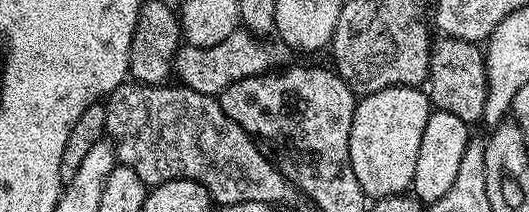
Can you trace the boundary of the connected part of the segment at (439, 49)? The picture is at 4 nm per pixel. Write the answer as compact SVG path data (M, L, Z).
M437 37L432 43L426 93L435 109L451 112L465 124L476 121L479 123L484 117L488 99L488 73L484 63L484 50L475 42Z

